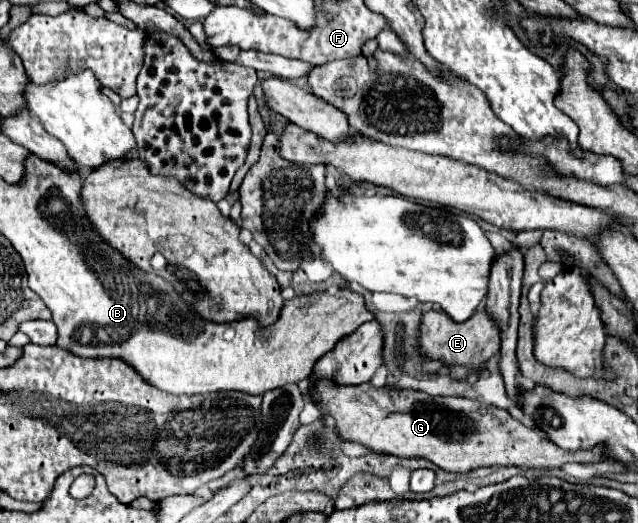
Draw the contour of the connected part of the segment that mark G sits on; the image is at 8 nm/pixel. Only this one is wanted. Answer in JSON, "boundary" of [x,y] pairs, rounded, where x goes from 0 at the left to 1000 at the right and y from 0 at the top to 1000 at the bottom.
{"boundary":[[[500,728],[487,755],[497,771],[516,778],[531,832],[544,843],[566,847],[594,866],[625,874],[666,874],[697,901],[735,904],[751,893],[807,889],[820,897],[876,897],[886,885],[942,885],[951,881],[948,855],[933,851],[920,862],[886,862],[845,820],[826,816],[804,801],[798,786],[760,774],[732,759],[676,759],[644,744],[588,744],[572,736],[525,736]]]}

